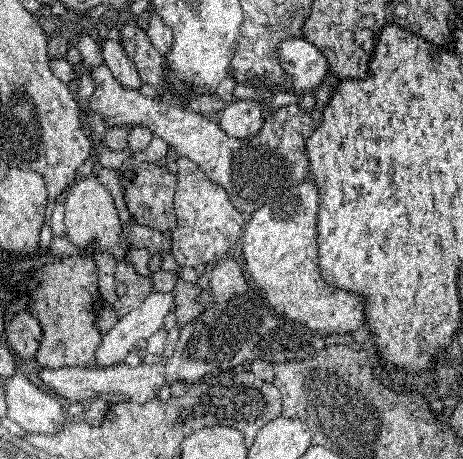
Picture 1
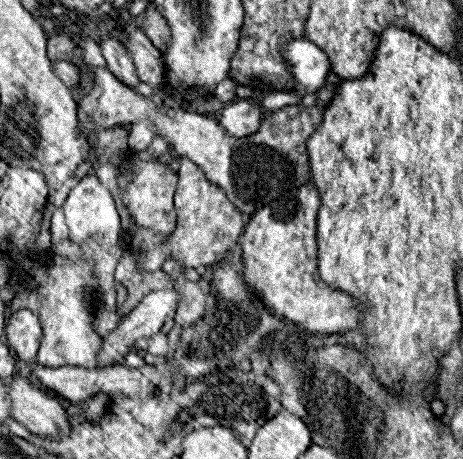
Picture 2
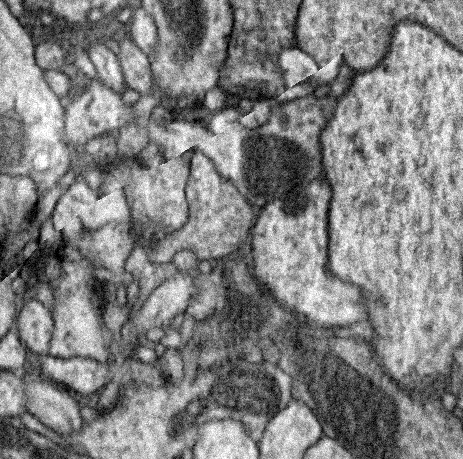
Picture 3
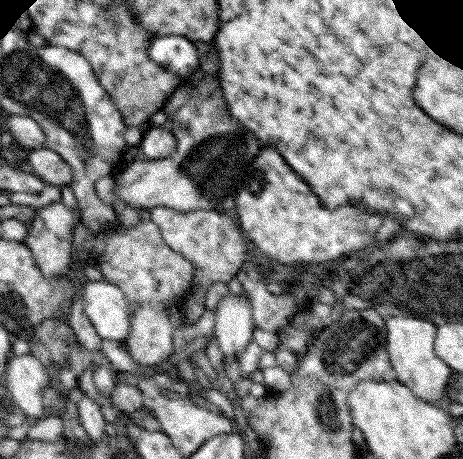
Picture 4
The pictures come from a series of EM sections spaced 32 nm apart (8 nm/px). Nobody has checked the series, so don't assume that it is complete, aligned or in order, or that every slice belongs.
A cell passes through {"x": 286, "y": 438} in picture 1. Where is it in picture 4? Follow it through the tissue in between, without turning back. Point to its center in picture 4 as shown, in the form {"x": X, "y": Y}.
{"x": 411, "y": 342}

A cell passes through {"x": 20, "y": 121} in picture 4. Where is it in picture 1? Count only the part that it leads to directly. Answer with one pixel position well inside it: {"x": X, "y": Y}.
{"x": 162, "y": 38}

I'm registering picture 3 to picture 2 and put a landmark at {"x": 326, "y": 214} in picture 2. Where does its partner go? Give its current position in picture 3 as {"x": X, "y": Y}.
{"x": 337, "y": 206}

